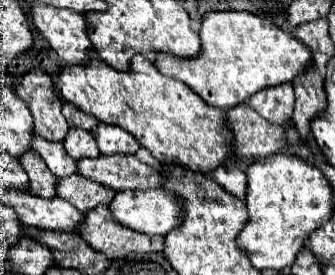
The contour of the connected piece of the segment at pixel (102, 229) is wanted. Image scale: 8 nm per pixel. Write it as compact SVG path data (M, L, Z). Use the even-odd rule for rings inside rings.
M97 205L95 209L87 211L83 217L83 225L79 225L77 233L107 259L127 257L131 253L163 251L163 237L147 237L115 223L105 205Z

